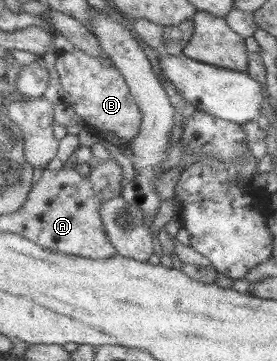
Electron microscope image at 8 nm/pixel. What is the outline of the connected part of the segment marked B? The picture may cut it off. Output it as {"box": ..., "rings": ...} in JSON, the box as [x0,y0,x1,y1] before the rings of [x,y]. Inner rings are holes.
{"box":[55,47,141,142],"rings":[[[74,47],[70,52],[57,54],[55,67],[62,85],[63,102],[72,106],[87,126],[95,128],[98,134],[112,132],[123,142],[133,142],[139,133],[141,112],[127,82],[110,59],[88,56]]]}

